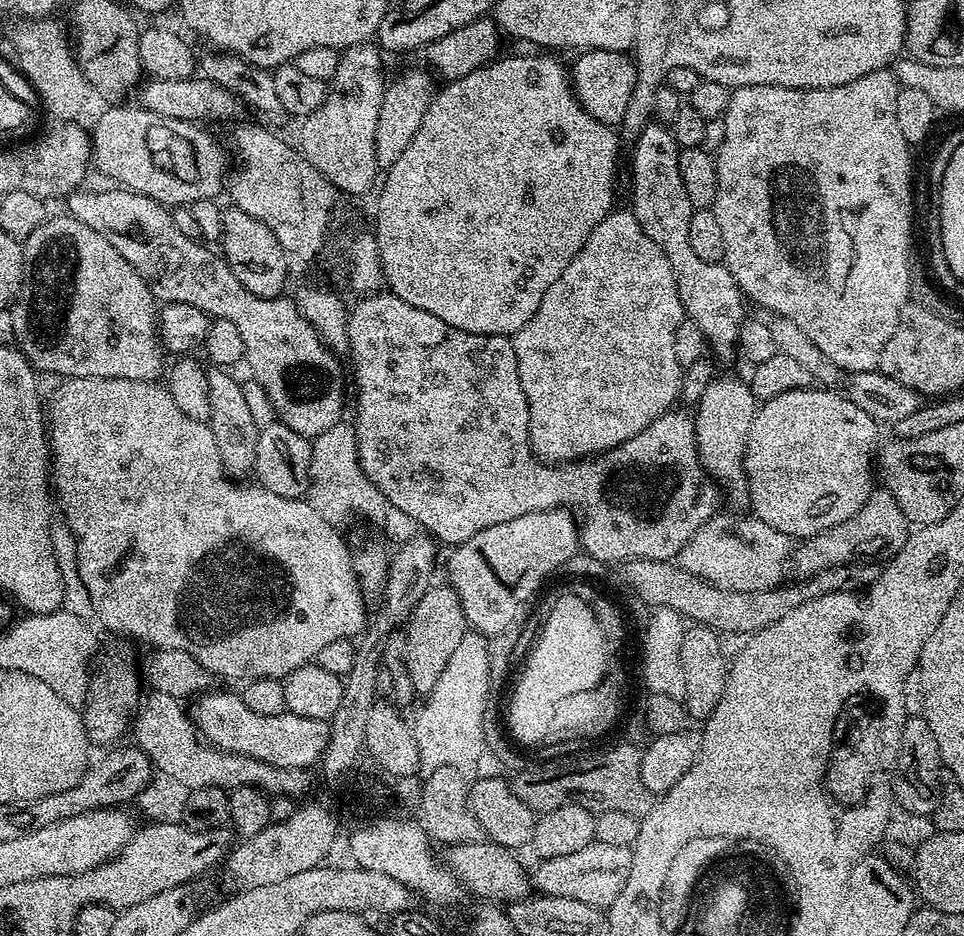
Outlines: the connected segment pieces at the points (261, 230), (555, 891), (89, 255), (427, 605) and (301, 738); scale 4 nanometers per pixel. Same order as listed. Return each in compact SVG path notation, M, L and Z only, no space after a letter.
M235 206L225 207L223 213L219 243L224 244L222 255L230 270L234 270L234 278L238 278L238 282L242 282L242 286L246 286L250 294L258 294L258 298L280 296L284 283L288 280L290 257L278 242L278 238L274 238L270 226L258 222L258 218Z
M596 840L572 854L562 857L541 859L536 869L531 869L530 880L535 889L546 896L574 898L578 902L586 902L590 906L607 910L622 894L622 886L630 878L630 862L632 848L626 846L606 846L606 842Z
M61 214L53 220L52 217L45 219L22 243L24 281L10 311L15 347L24 353L33 368L41 373L64 376L60 378L149 382L161 379L166 363L158 335L158 301L138 270L134 270L102 234L90 230L90 226L82 226L82 222L72 216Z
M445 586L420 592L406 625L406 666L415 691L427 694L431 692L434 682L438 682L442 670L446 668L446 662L450 660L450 654L458 650L458 642L462 642L466 634L463 606L455 589Z
M209 690L193 699L190 715L197 732L207 743L223 752L246 754L258 758L258 762L270 762L279 768L311 769L321 763L330 738L329 721L318 718L302 718L298 714L284 711L282 714L259 716L235 692Z

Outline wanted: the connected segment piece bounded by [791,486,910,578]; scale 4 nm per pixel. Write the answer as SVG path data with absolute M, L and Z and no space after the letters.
M880 486L866 498L862 510L854 514L854 518L846 518L846 522L838 522L838 526L830 526L830 530L822 530L818 534L801 539L795 545L791 563L804 578L811 578L816 573L833 568L861 562L884 562L898 554L908 540L910 522L902 514L898 502L888 489Z

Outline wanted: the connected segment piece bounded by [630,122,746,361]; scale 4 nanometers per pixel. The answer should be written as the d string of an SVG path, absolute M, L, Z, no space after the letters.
M649 122L642 130L642 134L638 134L638 138L631 148L633 150L632 204L630 204L630 210L638 218L638 226L642 226L646 238L650 238L654 242L654 246L658 246L658 250L662 250L662 254L666 254L666 262L670 262L670 270L674 270L674 278L678 286L678 298L684 307L684 315L687 319L698 322L704 335L704 343L710 349L711 355L717 361L728 360L732 355L735 357L738 352L740 327L746 319L746 312L744 312L746 300L740 287L736 284L736 279L730 274L727 264L706 262L704 259L698 258L698 254L690 247L690 218L694 209L690 198L686 198L686 188L682 186L682 176L678 174L678 154L681 147L672 137L672 130L669 125Z

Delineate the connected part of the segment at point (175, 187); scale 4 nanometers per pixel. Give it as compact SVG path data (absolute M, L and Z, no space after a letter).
M108 106L108 109L101 114L96 120L96 125L90 128L90 139L92 142L92 158L91 163L104 176L109 176L109 181L115 182L119 187L129 188L132 192L137 192L143 196L148 196L151 200L157 200L159 204L165 206L190 206L194 202L199 200L216 200L219 197L220 187L225 184L229 179L228 176L228 156L224 153L224 148L206 132L199 123L190 120L179 120L178 118L166 118L165 116L159 116L153 112L149 112L147 108L143 106L135 106L136 108L120 108L124 106Z

